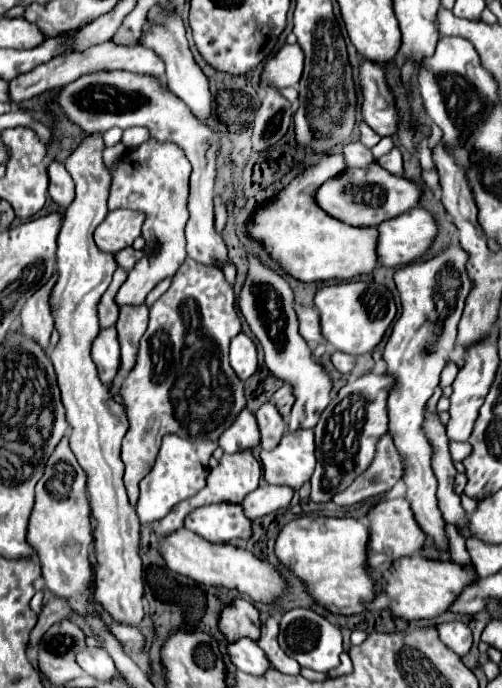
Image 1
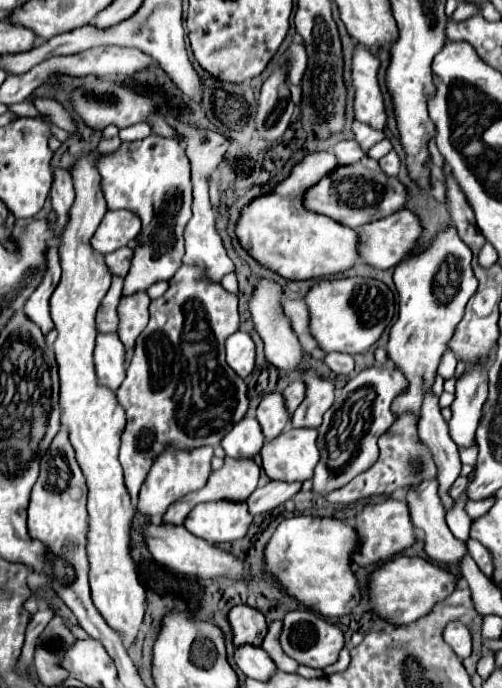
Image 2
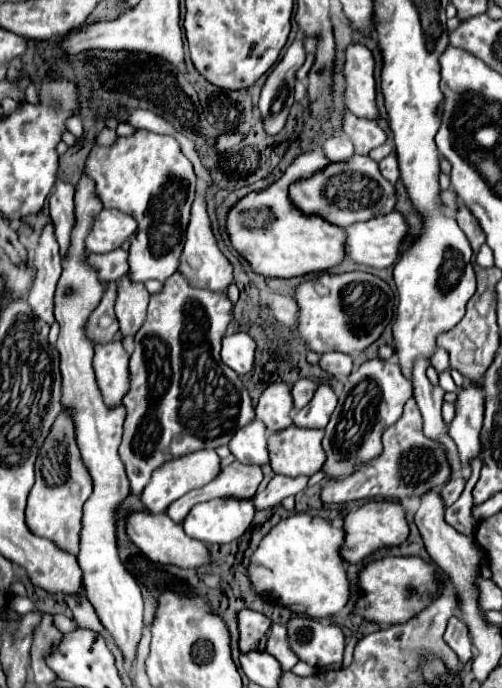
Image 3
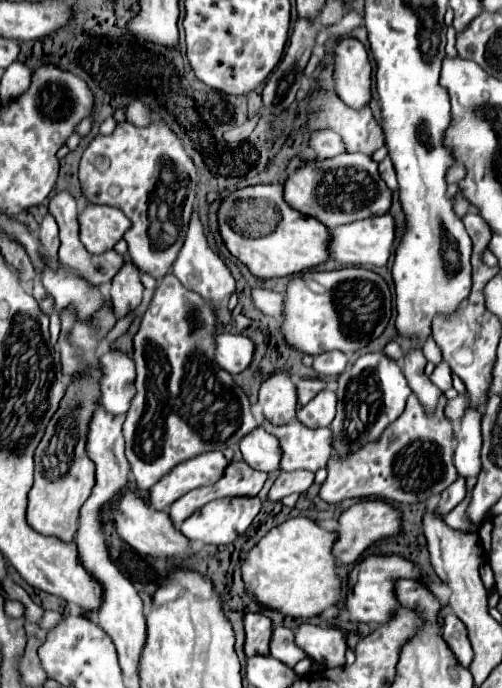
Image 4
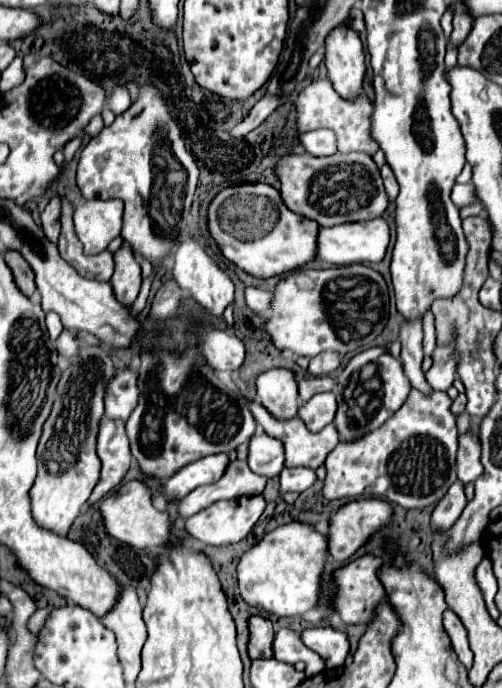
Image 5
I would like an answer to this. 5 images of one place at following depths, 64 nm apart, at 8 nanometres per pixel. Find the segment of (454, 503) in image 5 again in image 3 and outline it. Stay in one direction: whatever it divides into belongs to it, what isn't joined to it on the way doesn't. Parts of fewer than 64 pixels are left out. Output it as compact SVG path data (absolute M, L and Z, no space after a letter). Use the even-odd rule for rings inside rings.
M452 478L442 490L440 490L440 496L442 496L442 500L444 500L444 506L452 506L458 498L460 498L460 494L462 494L462 490L464 490L464 484L466 484L466 480L464 478Z

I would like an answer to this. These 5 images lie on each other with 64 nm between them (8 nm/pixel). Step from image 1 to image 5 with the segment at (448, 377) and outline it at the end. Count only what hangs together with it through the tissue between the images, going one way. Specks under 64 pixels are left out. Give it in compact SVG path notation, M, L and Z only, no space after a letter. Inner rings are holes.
M428 310L424 314L424 354L430 356L436 346L436 328L434 328L434 316Z

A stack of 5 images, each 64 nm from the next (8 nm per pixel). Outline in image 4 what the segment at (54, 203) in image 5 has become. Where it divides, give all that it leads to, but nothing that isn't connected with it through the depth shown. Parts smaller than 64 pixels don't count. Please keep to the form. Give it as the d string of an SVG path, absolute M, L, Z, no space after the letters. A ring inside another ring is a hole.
M50 212L42 218L40 240L42 240L42 246L46 248L46 256L50 256L50 260L54 260L54 264L58 264L58 246L60 246L58 224Z

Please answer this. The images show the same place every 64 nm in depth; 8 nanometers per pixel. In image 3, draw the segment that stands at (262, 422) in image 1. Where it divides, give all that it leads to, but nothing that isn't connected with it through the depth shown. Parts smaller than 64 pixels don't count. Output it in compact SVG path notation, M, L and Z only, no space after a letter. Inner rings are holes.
M274 382L262 392L256 406L256 418L266 424L268 432L278 432L292 424L292 408L290 386L286 382Z

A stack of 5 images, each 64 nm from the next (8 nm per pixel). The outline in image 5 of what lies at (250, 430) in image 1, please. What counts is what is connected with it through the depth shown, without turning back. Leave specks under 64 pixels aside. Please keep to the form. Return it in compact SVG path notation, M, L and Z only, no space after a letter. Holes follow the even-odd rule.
M262 430L256 432L250 440L250 454L248 454L250 468L264 476L274 478L284 468L284 448L280 440L274 440L272 436L266 436Z

